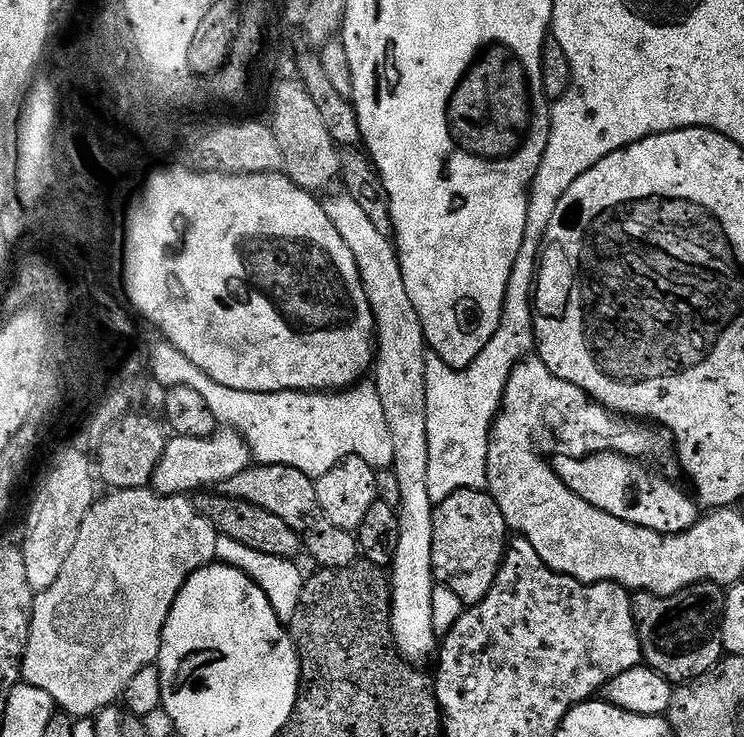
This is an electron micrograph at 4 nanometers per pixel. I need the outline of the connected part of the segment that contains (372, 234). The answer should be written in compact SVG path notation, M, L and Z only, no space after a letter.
M347 194L332 196L323 201L326 218L342 234L342 242L350 246L354 262L358 262L366 298L376 319L374 341L374 385L381 399L383 413L393 442L393 460L390 469L398 476L402 490L399 506L400 534L398 550L390 565L392 581L392 637L400 655L413 666L423 665L423 660L433 659L438 648L438 635L434 628L432 574L432 521L433 503L430 498L430 442L426 430L426 362L430 355L424 341L422 318L406 294L402 279L400 257L391 239L378 234L374 222L364 213L362 206Z

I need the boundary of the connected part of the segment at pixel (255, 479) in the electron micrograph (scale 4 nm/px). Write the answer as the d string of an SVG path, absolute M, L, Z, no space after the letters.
M253 466L242 475L219 485L218 492L222 496L262 506L262 510L270 510L270 514L278 514L278 518L282 518L290 530L298 533L301 545L317 560L320 568L345 568L361 559L357 537L346 530L338 530L338 526L334 526L334 522L322 514L316 501L315 479L298 469Z

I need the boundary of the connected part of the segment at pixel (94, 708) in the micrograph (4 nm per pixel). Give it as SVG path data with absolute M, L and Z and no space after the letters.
M151 487L135 488L134 490L112 490L109 496L97 499L92 509L82 522L82 530L78 530L78 542L74 542L74 550L70 550L70 558L66 558L66 566L62 566L62 574L54 586L45 592L35 593L32 601L32 621L28 645L24 651L24 667L22 669L23 683L38 686L38 690L46 690L50 698L54 698L57 709L63 710L73 718L95 717L103 708L111 708L123 697L126 686L138 674L138 670L151 668L160 659L162 646L162 630L166 626L166 618L182 590L182 586L199 568L206 568L216 560L216 527L197 509L188 496L159 496Z

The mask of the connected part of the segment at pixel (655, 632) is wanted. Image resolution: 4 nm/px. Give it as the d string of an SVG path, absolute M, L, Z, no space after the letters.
M707 582L692 584L672 596L635 593L632 613L640 635L643 663L676 686L705 676L725 655L722 642L725 595L721 585Z

